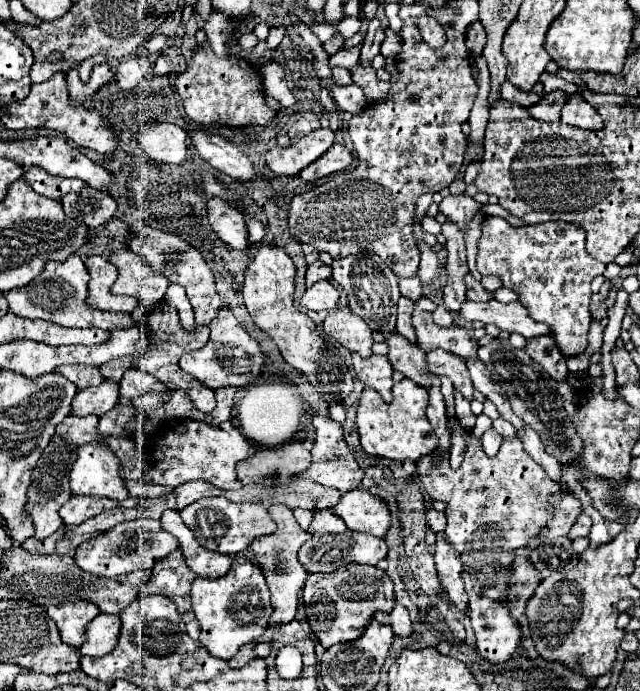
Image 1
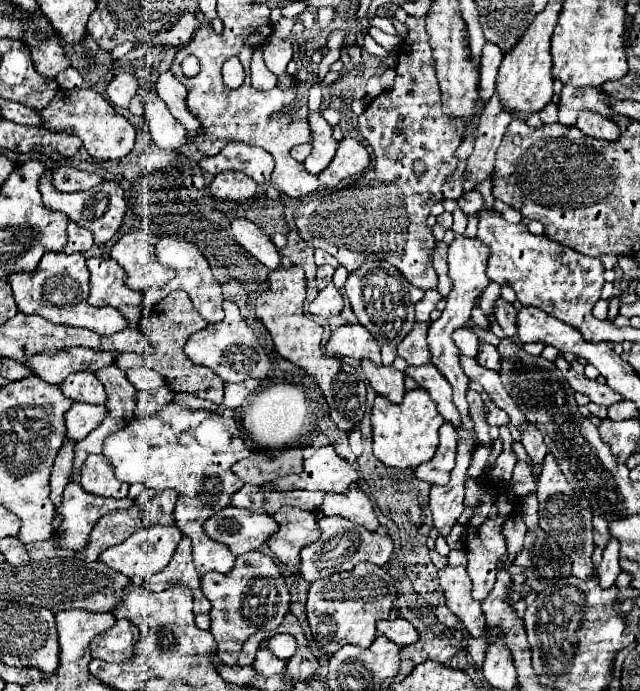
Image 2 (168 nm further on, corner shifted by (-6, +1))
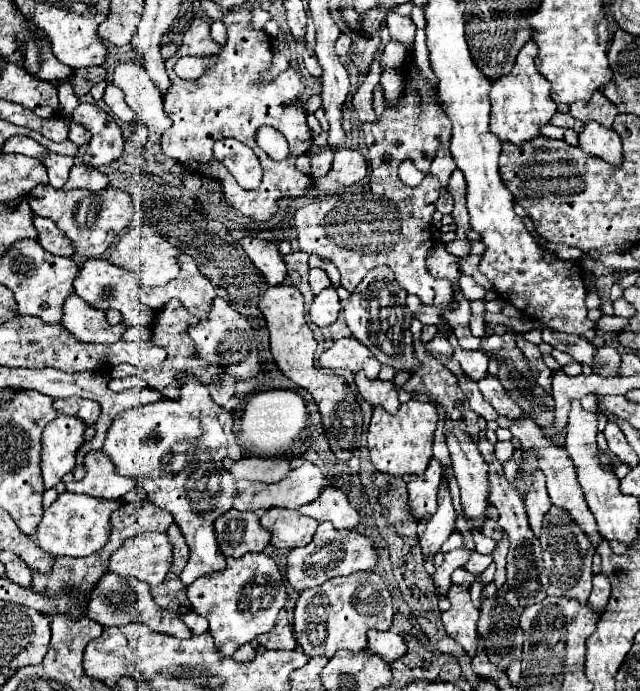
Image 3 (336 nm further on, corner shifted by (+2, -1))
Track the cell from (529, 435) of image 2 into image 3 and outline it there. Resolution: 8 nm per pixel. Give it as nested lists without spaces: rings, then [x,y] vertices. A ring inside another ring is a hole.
[[[532,470],[532,490],[530,494],[524,498],[526,504],[526,512],[530,518],[530,528],[534,530],[534,534],[540,534],[540,526],[542,526],[542,516],[550,510],[552,502],[548,498],[546,492],[546,484],[544,484],[544,474],[540,470]]]

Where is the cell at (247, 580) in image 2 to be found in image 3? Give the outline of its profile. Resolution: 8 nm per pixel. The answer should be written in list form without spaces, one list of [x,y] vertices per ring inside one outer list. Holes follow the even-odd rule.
[[[260,552],[228,558],[228,566],[222,572],[200,576],[188,586],[188,600],[194,612],[210,622],[208,632],[218,652],[230,658],[242,644],[274,628],[278,612],[286,606],[288,594],[276,562]]]

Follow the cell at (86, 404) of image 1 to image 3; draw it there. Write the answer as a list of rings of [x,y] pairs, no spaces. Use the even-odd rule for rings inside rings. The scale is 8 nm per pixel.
[[[58,414],[42,436],[42,478],[46,488],[54,488],[62,476],[74,468],[76,450],[84,442],[86,424],[80,418]]]

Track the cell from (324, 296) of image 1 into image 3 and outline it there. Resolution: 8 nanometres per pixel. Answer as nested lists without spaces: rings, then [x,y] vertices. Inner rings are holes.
[[[324,288],[312,302],[310,306],[310,320],[318,326],[330,326],[336,322],[340,312],[340,298],[336,294],[336,288]]]

